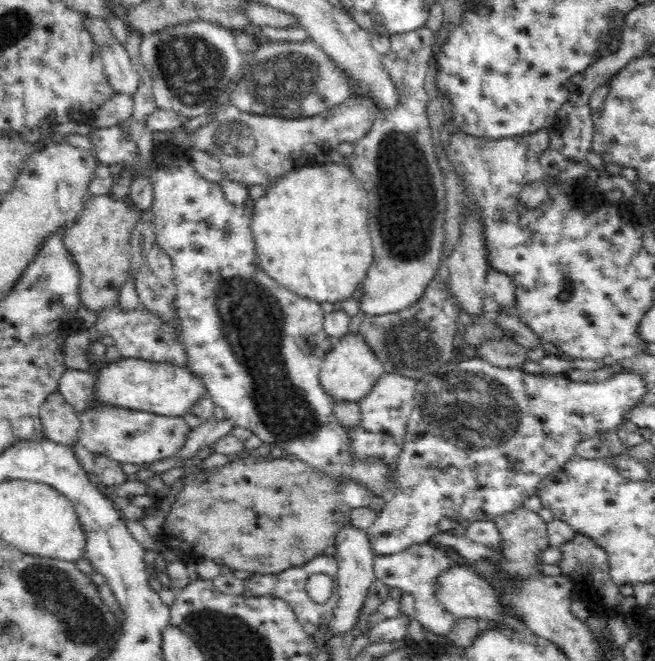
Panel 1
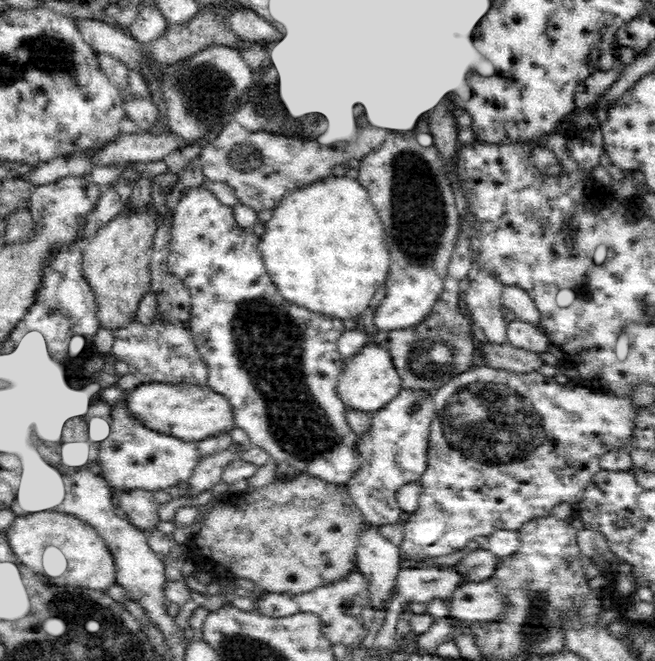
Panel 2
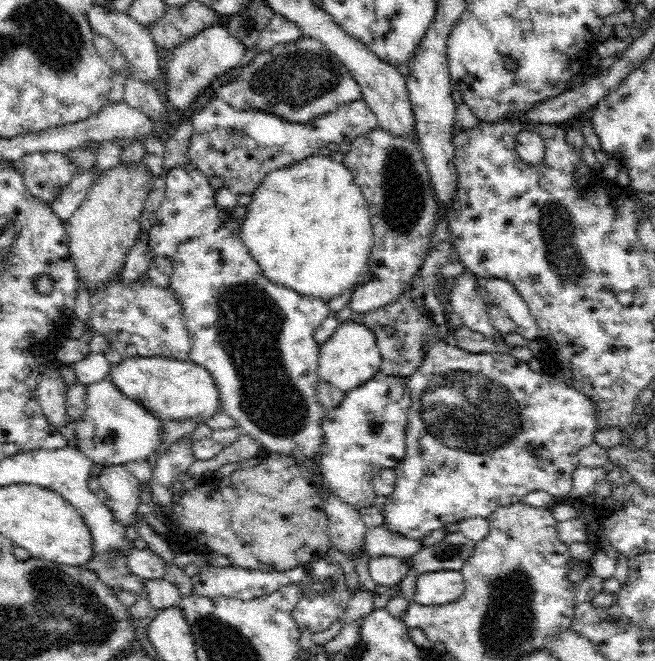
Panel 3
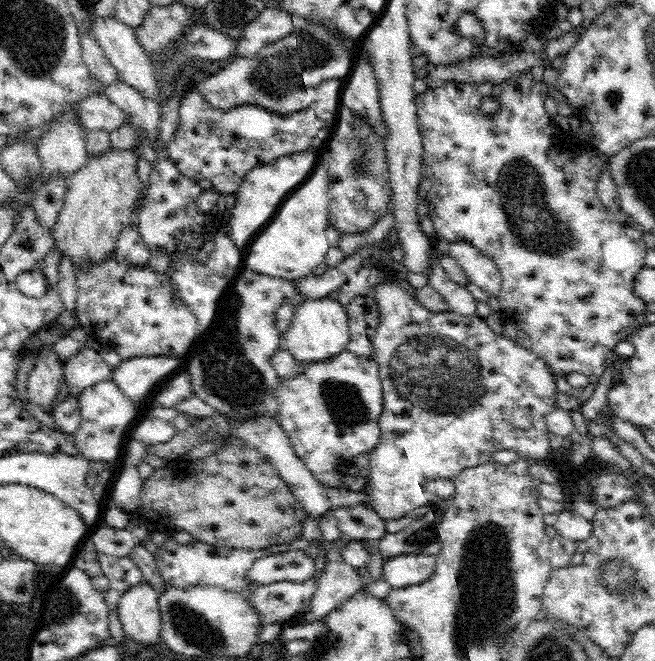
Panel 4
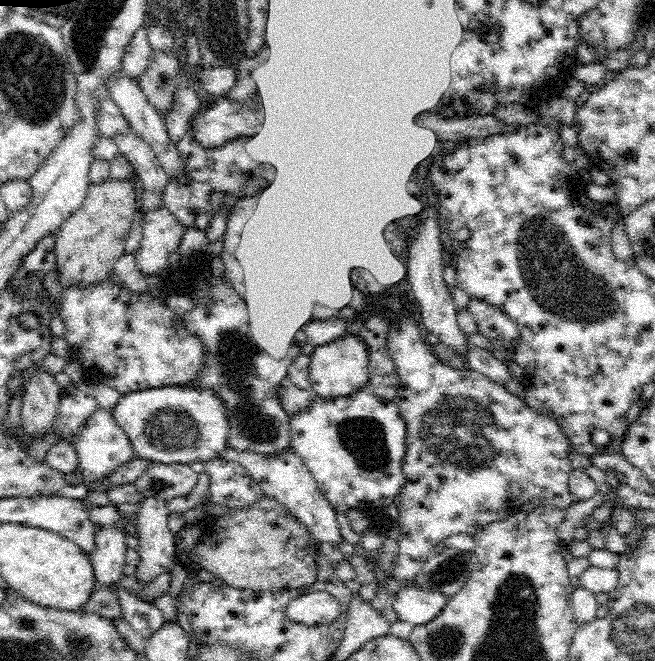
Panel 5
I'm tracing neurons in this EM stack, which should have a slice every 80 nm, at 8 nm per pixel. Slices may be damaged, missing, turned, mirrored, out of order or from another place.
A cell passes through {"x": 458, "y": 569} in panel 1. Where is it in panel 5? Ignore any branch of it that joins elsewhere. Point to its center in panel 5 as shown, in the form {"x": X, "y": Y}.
{"x": 413, "y": 605}

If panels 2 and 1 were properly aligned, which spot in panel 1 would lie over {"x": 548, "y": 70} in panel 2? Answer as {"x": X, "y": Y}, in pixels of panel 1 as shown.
{"x": 539, "y": 60}

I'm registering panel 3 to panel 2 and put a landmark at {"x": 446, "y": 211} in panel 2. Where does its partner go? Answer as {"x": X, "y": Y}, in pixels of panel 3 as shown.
{"x": 432, "y": 197}

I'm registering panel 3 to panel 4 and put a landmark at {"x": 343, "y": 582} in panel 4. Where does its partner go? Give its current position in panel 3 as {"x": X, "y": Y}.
{"x": 367, "y": 599}

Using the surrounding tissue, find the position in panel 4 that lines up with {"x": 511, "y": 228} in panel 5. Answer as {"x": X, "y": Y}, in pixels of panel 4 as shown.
{"x": 491, "y": 170}

